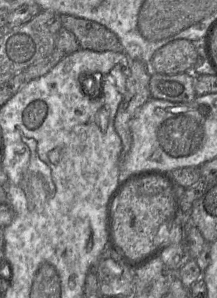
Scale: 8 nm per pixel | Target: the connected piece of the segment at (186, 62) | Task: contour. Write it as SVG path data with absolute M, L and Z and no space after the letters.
M176 39L158 49L150 69L153 73L176 75L191 72L197 62L196 44L187 39Z

